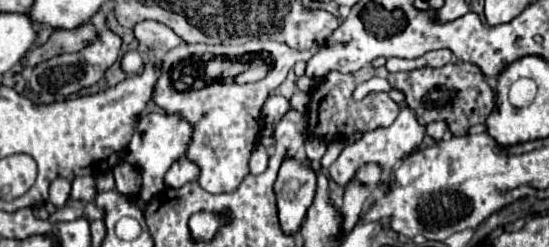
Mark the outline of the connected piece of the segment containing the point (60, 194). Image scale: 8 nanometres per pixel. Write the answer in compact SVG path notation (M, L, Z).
M58 177L50 183L50 201L56 205L56 207L64 207L66 205L66 199L70 195L70 181L64 179L64 177Z

